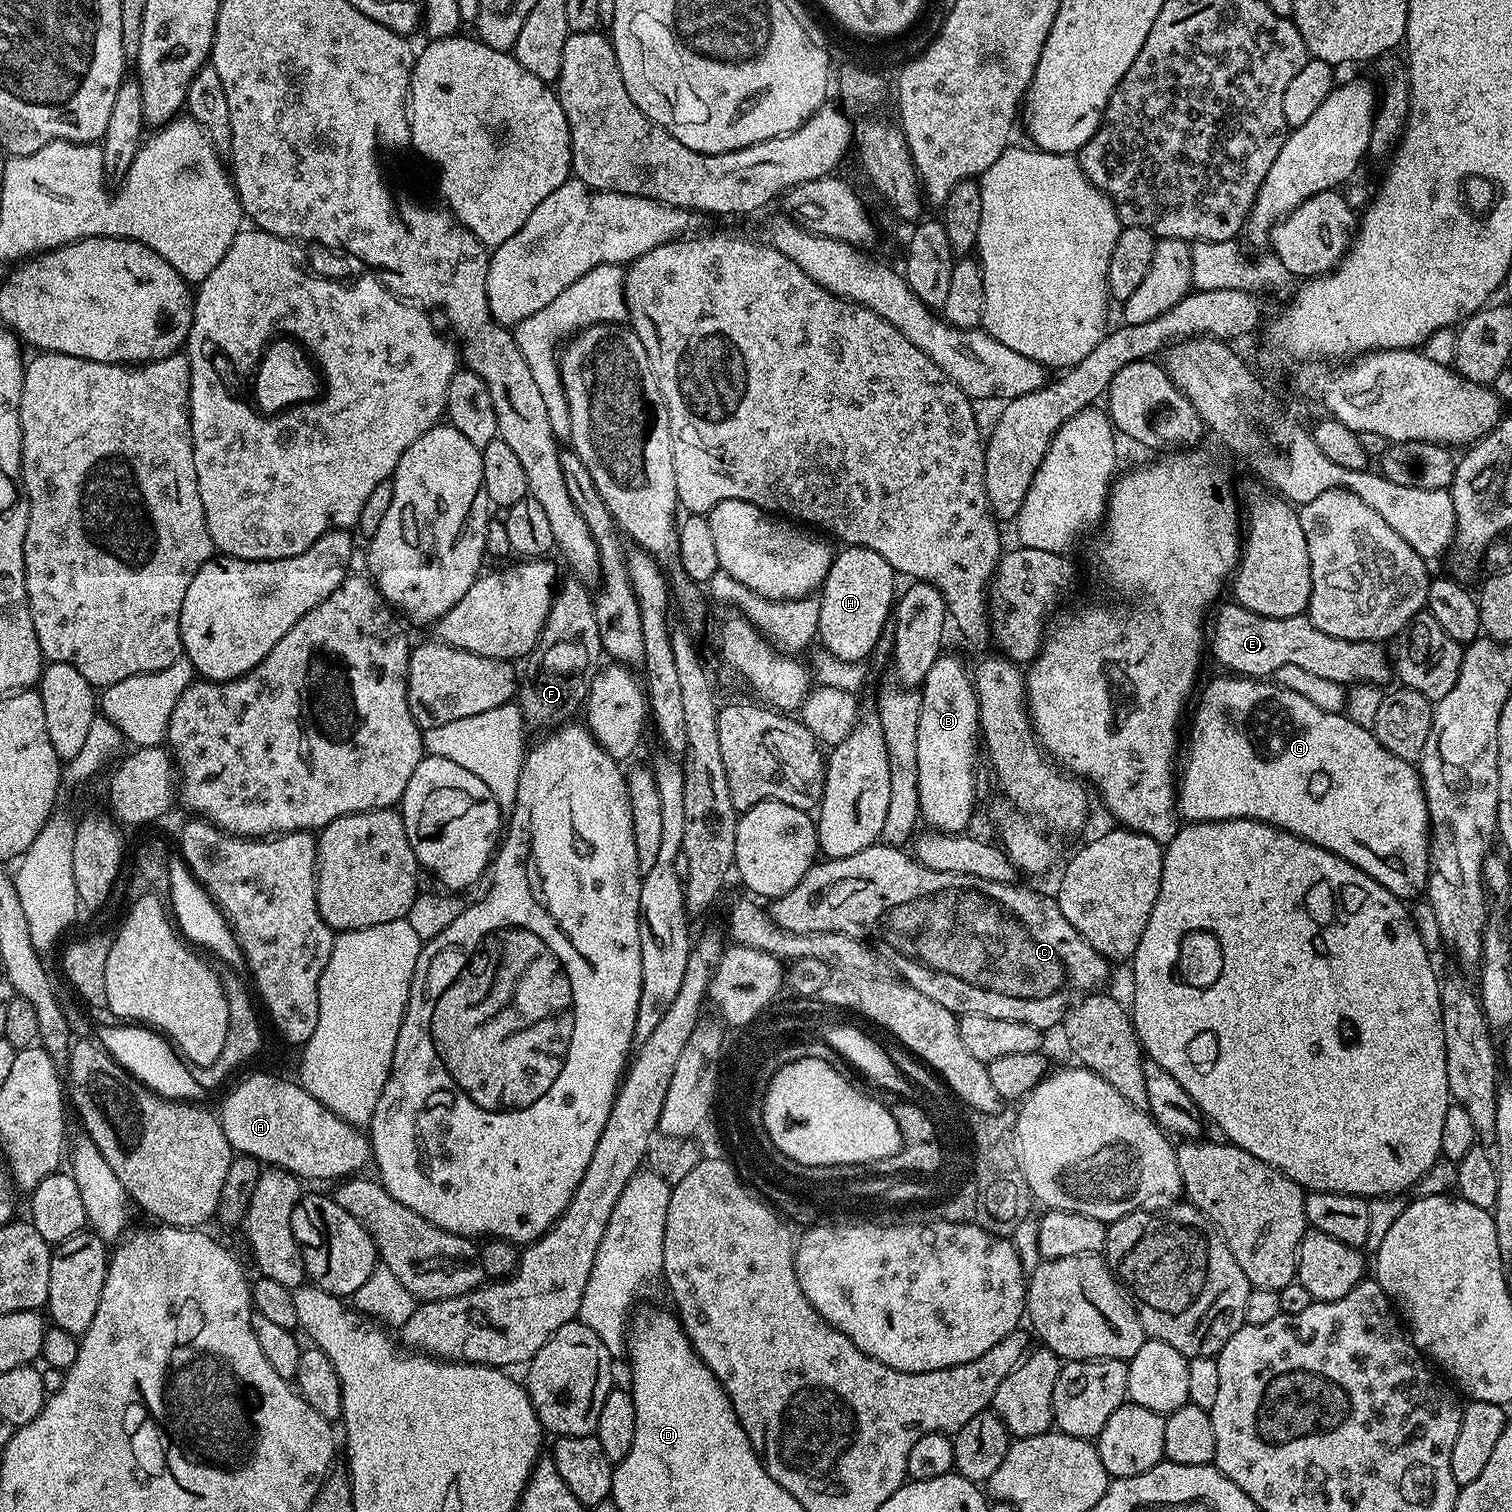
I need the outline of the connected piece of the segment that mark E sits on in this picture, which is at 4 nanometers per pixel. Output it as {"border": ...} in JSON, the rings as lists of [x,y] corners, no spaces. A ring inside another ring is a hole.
{"border":[[[1235,602],[1223,604],[1215,609],[1210,620],[1210,656],[1212,652],[1213,658],[1224,667],[1221,669],[1237,677],[1272,678],[1284,666],[1298,666],[1299,669],[1314,674],[1316,678],[1324,678],[1326,682],[1343,686],[1384,686],[1388,679],[1393,679],[1394,669],[1383,643],[1374,640],[1350,642],[1342,638],[1330,638],[1330,634],[1322,634],[1318,626],[1311,624],[1307,615],[1266,618]]]}

